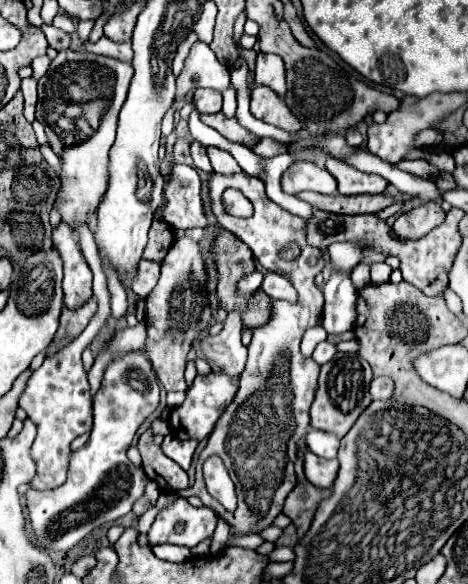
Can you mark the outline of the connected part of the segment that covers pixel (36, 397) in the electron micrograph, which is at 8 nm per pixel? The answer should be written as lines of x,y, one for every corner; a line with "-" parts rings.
79,336
53,358
45,358
41,368
31,374
23,394
19,396
19,406
37,424
37,438
31,448
37,476
33,476
33,480
29,482
31,488
47,490
61,486
65,482
71,454
69,444
83,432
91,430
91,394
87,374
81,362
81,352
87,344
89,342
85,342
85,336

